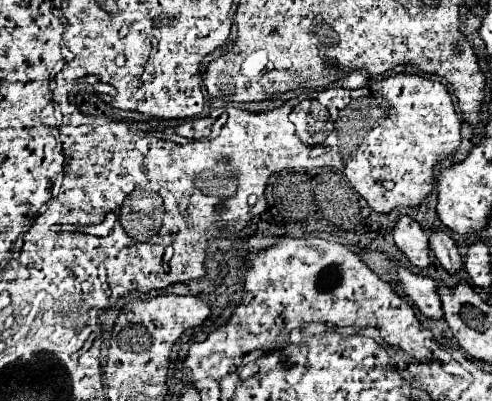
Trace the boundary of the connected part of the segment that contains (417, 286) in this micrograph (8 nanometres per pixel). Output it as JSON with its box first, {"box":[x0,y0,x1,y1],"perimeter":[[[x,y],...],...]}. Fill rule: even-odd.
{"box":[392,259,442,319],"perimeter":[[[396,259],[392,261],[392,265],[398,271],[398,279],[404,287],[404,293],[412,299],[412,303],[420,309],[420,313],[426,315],[426,317],[440,319],[442,317],[442,307],[440,307],[440,299],[436,295],[436,281],[432,277],[412,273],[410,269],[406,269]]]}

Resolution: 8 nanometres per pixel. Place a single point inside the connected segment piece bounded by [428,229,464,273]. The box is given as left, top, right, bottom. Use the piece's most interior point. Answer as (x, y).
(442, 246)

